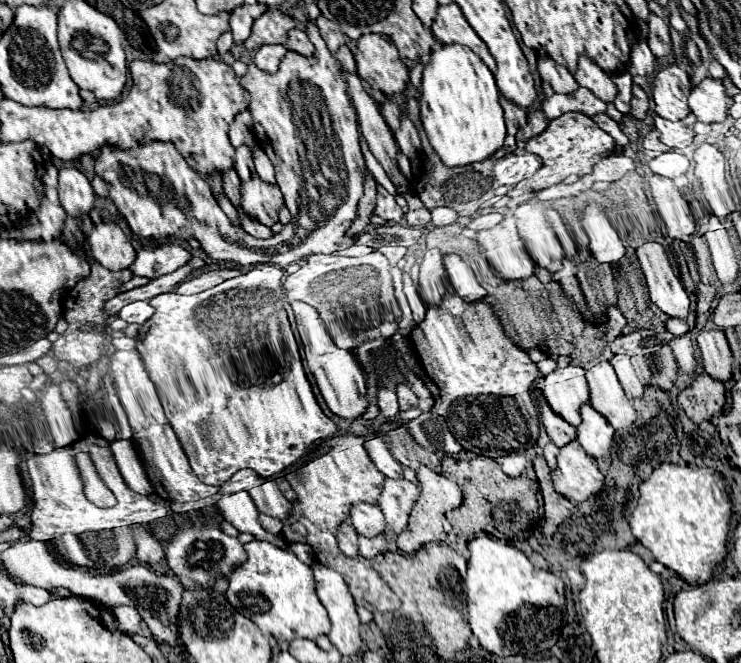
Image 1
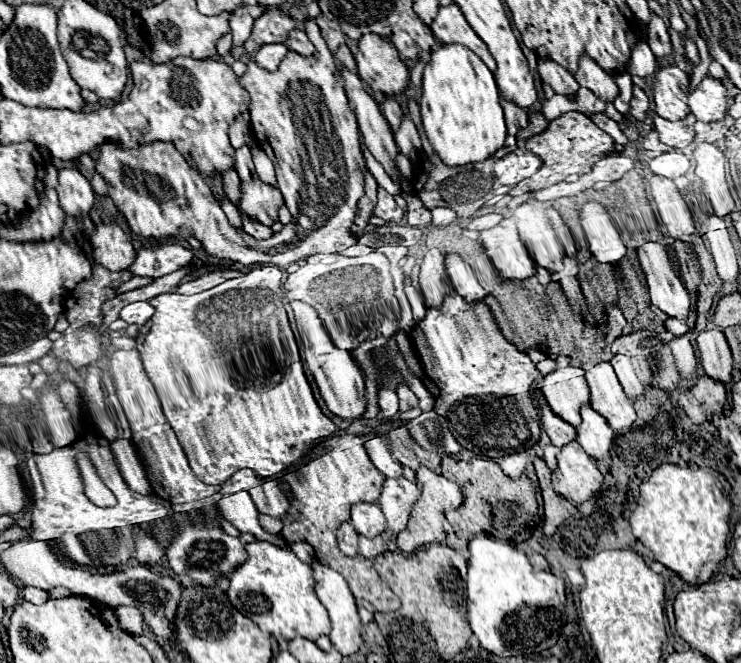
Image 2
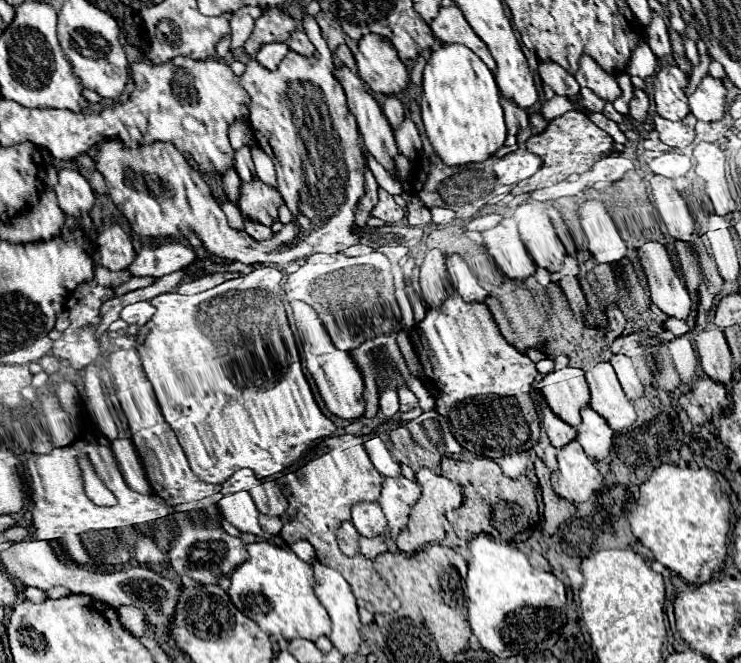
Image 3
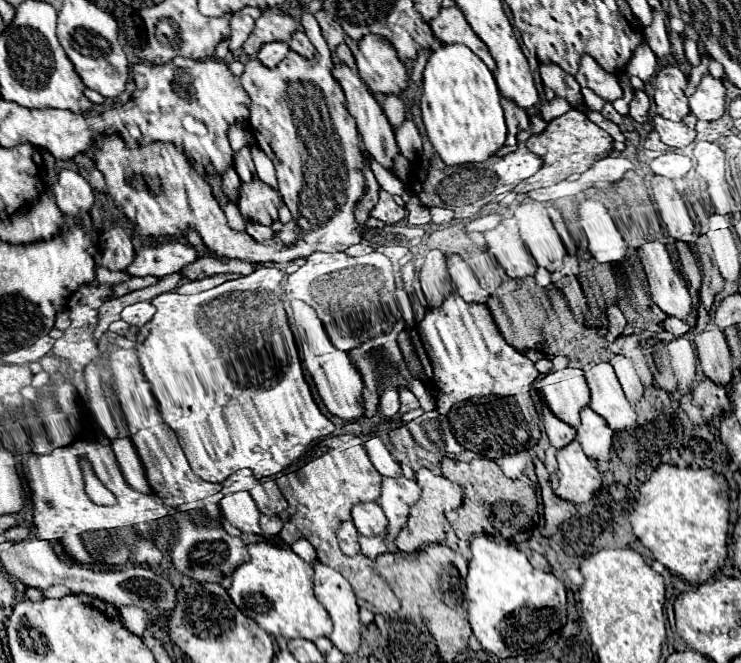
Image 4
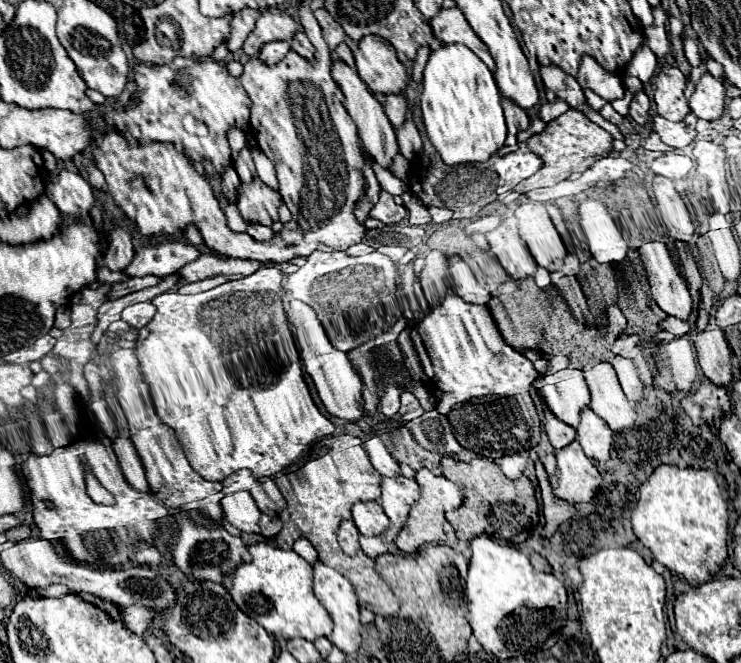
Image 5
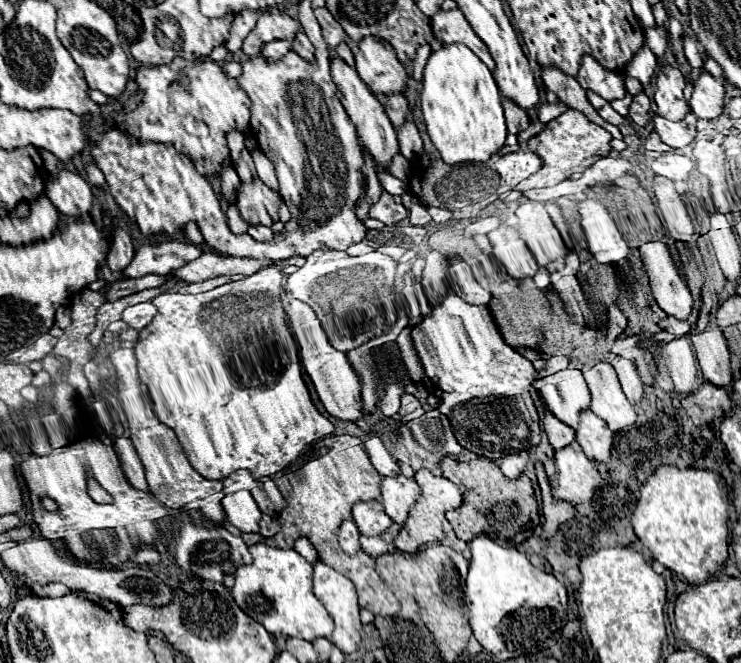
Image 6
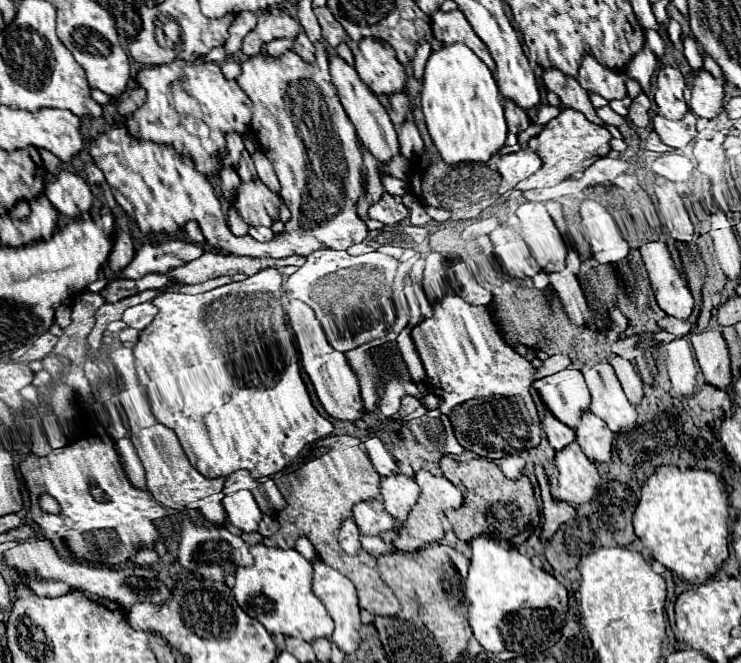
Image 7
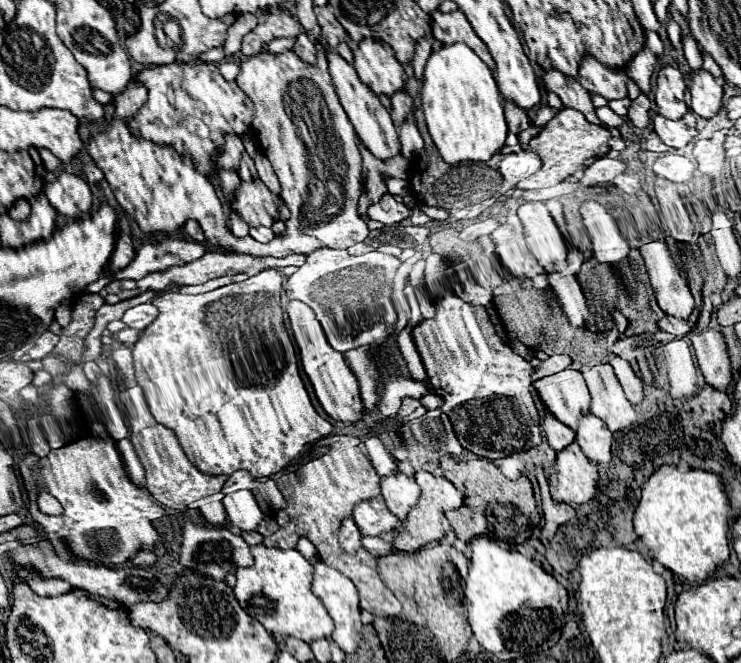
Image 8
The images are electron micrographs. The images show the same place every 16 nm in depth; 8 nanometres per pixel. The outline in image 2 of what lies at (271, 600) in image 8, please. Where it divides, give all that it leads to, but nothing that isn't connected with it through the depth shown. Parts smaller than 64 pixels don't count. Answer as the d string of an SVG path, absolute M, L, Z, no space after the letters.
M252 542L246 544L246 548L248 560L232 572L230 588L226 592L232 604L268 636L282 636L288 642L294 638L316 640L322 634L328 636L330 616L314 594L312 568L290 548L278 548L270 542Z

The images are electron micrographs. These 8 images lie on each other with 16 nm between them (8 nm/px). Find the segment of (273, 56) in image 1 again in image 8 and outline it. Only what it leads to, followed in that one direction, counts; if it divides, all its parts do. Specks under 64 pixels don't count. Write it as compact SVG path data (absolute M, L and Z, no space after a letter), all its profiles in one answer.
M276 38L276 40L272 40L268 44L268 50L274 52L274 54L280 54L280 52L292 50L292 46L294 46L294 40L292 38Z

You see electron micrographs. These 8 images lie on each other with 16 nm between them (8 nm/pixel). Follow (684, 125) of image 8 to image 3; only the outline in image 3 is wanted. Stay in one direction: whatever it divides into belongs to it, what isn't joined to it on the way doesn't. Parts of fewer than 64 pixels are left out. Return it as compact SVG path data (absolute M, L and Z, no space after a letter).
M688 114L684 120L678 122L670 122L662 116L654 116L654 128L660 134L660 140L670 148L686 148L696 136L694 124L696 124L696 116L692 114Z

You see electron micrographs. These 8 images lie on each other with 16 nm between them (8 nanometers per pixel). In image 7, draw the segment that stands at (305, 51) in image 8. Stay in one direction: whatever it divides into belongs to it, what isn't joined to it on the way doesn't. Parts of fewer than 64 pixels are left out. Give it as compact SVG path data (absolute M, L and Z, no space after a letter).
M300 32L298 36L296 36L296 40L294 40L294 48L292 48L304 62L314 62L316 60L316 56L314 56L314 52L316 52L316 48L314 48L314 44L308 40L308 36L304 34L304 32Z

